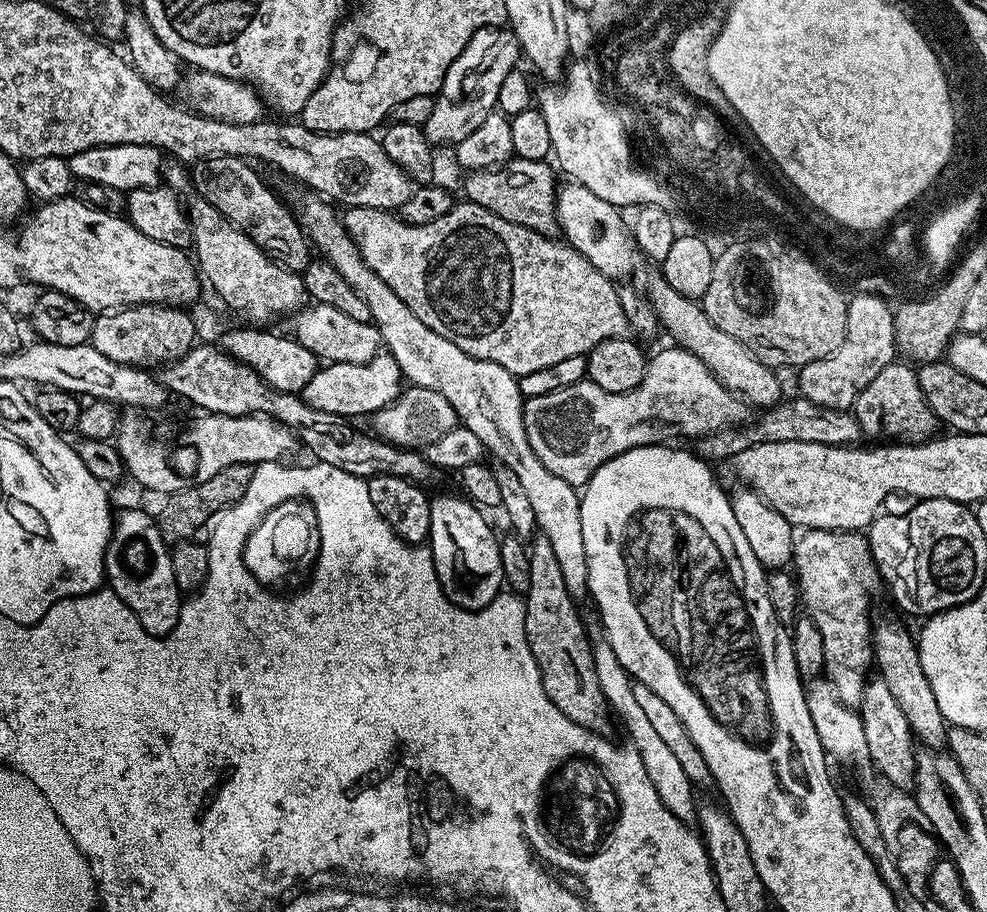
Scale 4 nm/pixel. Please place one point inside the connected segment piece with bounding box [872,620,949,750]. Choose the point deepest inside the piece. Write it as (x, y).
(896, 652)

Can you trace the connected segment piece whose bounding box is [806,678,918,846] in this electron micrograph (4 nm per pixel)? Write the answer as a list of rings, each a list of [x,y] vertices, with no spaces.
[[[817,679],[813,684],[816,685],[813,688],[811,685],[806,692],[808,709],[810,710],[810,718],[814,722],[814,730],[822,742],[825,753],[833,761],[852,760],[853,766],[860,771],[860,776],[864,779],[865,786],[868,787],[866,796],[876,815],[878,826],[881,827],[882,837],[890,846],[896,846],[899,831],[917,819],[918,809],[915,799],[905,789],[897,788],[895,784],[890,783],[874,771],[859,711],[853,710],[849,705],[841,702],[827,679]]]

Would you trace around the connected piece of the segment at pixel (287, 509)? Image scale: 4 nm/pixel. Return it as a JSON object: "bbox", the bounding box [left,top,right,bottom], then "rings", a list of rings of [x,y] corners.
{"bbox":[244,500,320,584],"rings":[[[287,500],[270,510],[244,542],[244,565],[263,584],[282,579],[292,564],[304,556],[315,561],[320,550],[320,531],[317,514],[311,503],[305,500]]]}

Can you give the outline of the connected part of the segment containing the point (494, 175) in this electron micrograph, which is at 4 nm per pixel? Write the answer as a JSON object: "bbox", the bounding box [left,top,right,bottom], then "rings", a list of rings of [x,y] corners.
{"bbox":[464,158,558,237],"rings":[[[513,158],[499,168],[472,170],[464,180],[464,192],[473,204],[480,204],[486,210],[498,214],[498,218],[506,218],[506,222],[514,222],[518,226],[526,226],[530,230],[540,232],[544,236],[555,237],[558,232],[556,221],[556,196],[558,191],[557,173],[552,173],[553,165],[548,160],[522,160]]]}

